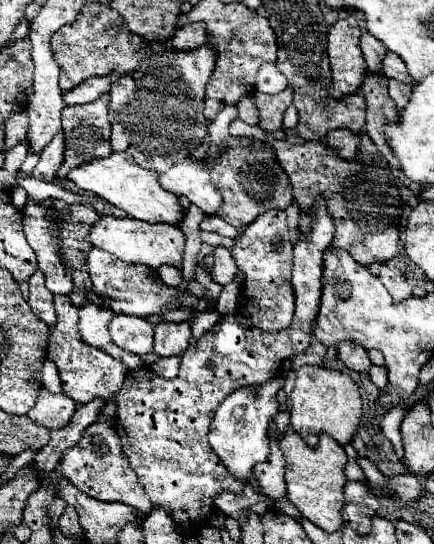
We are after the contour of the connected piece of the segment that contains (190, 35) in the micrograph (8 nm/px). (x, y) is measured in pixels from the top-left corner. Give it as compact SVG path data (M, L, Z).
M188 24L188 26L176 30L176 36L172 36L170 42L166 42L166 46L174 48L174 50L194 50L194 48L202 46L202 42L208 42L206 26Z

